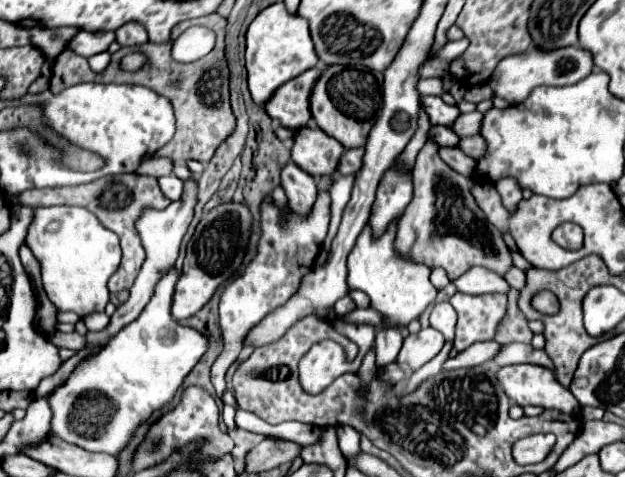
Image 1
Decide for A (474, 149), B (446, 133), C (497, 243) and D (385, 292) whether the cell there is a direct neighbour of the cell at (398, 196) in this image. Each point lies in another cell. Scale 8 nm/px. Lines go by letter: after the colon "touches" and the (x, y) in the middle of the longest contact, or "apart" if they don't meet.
A: apart
B: apart
C: touches (412, 195)
D: touches (379, 237)

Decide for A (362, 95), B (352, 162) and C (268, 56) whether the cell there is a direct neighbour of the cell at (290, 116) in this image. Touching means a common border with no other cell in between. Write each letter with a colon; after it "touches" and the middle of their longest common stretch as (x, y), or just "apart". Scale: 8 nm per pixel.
A: touches (311, 94)
B: apart
C: touches (289, 80)

